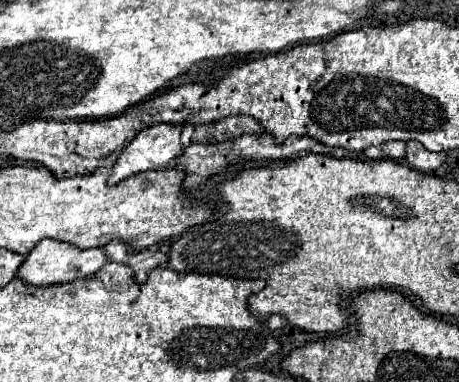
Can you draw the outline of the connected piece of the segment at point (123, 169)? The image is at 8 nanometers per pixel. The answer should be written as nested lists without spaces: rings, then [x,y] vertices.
[[[156,124],[140,130],[114,162],[108,184],[116,184],[132,174],[168,166],[182,154],[184,146],[180,142],[180,134],[182,128],[176,124]]]

